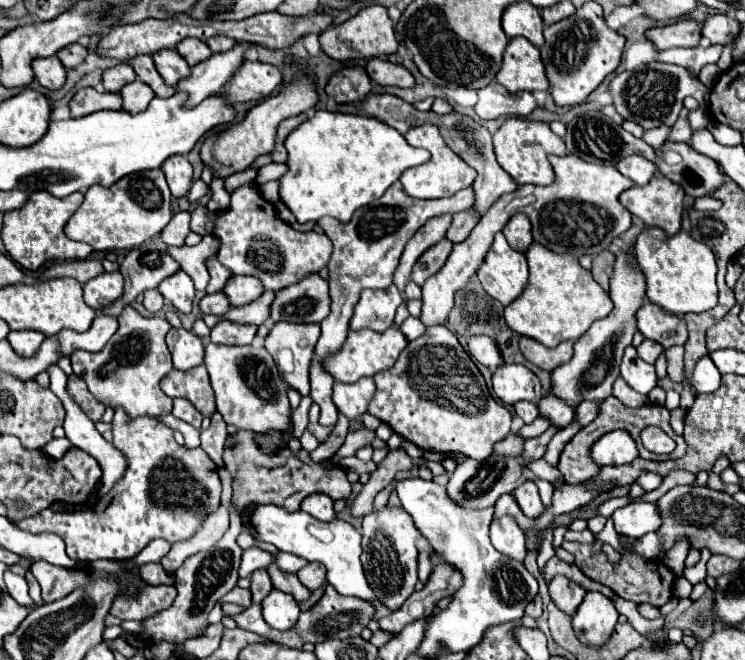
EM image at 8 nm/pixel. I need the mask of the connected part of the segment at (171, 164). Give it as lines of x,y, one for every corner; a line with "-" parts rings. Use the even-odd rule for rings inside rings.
174,155
172,159
166,159
162,171
164,171
168,187
176,199
184,197
190,191
190,187
192,187
192,165
188,163
188,159
184,155

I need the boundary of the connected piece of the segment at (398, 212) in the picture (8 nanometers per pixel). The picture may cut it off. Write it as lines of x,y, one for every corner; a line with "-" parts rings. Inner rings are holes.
396,181
388,187
388,191
380,199
372,201
366,207
360,207
348,223
336,221
332,217
320,219
318,225
330,237
334,251
332,251
332,257
328,263
332,311
320,323
322,335
316,343
316,355
320,359
324,359
324,355
330,355
332,351
338,351
342,347
344,337
348,335
348,329
350,329
350,317
352,317
356,299
360,297
360,291
366,287
368,289
386,289
392,285
392,275
398,267
404,245
428,219
444,215
444,213
454,215
458,211
466,211
470,205
472,205
472,187
458,191
456,195
446,197
446,199
422,201
422,199
410,197
402,189
402,183

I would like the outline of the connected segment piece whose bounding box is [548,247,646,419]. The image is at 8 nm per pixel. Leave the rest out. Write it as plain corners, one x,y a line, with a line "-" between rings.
634,247
630,253
616,255
608,295
614,303
614,309
610,311
610,315
592,323
592,327
576,341
574,357
550,373
552,387
548,393
552,393
554,397
558,397
566,405
570,405
574,409
574,419
576,419
576,407
582,401
586,401
586,399
588,401
602,401
602,399
612,395
612,385
614,385
616,377
620,375
618,367
620,367
624,349
632,343
632,337
638,331
636,311
642,307
642,299
646,295
646,277
636,263

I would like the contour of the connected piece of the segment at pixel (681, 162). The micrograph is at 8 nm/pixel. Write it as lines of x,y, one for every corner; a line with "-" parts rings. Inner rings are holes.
666,141
660,149
656,149
654,163
664,177
680,183
690,197
704,197
712,193
720,187
724,177
714,159
700,155
686,143

